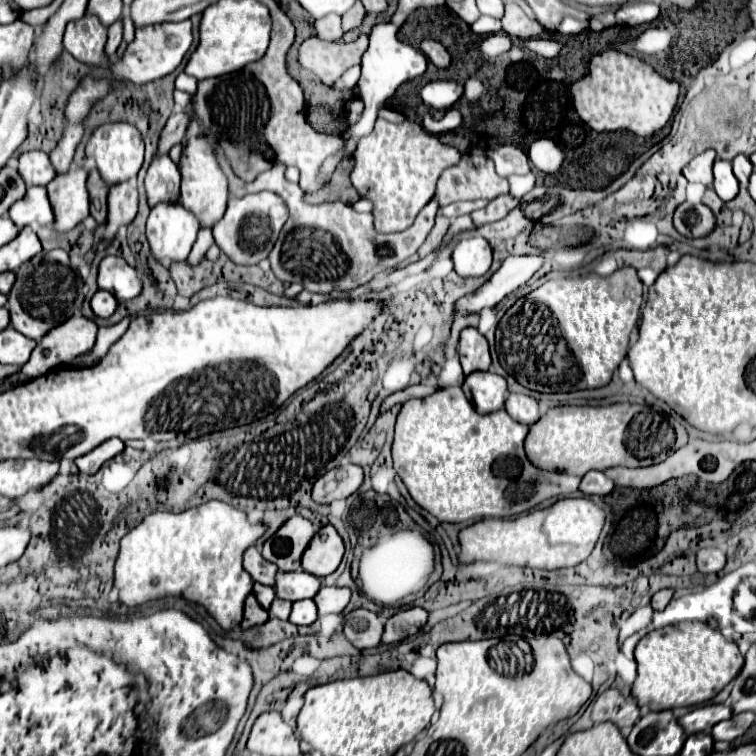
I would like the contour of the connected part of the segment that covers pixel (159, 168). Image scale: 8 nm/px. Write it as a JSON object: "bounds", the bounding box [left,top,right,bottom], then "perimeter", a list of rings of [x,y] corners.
{"bounds":[144,155,180,207],"perimeter":[[[168,155],[154,157],[144,183],[150,207],[160,201],[178,201],[180,197],[180,173],[176,163]]]}

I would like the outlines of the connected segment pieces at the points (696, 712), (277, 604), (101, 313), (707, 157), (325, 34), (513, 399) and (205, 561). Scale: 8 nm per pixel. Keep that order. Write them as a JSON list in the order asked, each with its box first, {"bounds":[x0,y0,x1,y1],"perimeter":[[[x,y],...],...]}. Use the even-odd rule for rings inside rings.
[{"bounds":[680,703,732,735],"perimeter":[[[724,703],[722,705],[700,705],[696,709],[692,709],[690,713],[686,713],[684,717],[680,717],[680,725],[682,729],[686,731],[686,735],[692,735],[692,733],[708,733],[716,723],[724,721],[724,719],[730,719],[732,717],[732,709],[726,707]]]},{"bounds":[270,599,292,619],"perimeter":[[[274,599],[272,607],[270,607],[270,615],[278,617],[278,619],[288,619],[288,613],[292,611],[292,601],[284,601],[284,599]]]},{"bounds":[92,291,118,319],"perimeter":[[[98,291],[92,297],[92,311],[102,319],[108,319],[116,311],[116,307],[118,307],[118,301],[108,291]]]},{"bounds":[684,149,716,187],"perimeter":[[[712,149],[700,153],[698,157],[694,157],[686,169],[684,169],[684,177],[690,181],[690,183],[702,183],[704,187],[712,187],[712,165],[716,161],[716,153]]]},{"bounds":[314,15,344,41],"perimeter":[[[326,15],[322,19],[316,19],[314,29],[316,29],[316,35],[324,41],[338,41],[344,35],[338,15]]]},{"bounds":[506,395,542,425],"perimeter":[[[508,395],[506,397],[506,411],[510,413],[510,417],[514,421],[524,423],[524,425],[532,425],[542,417],[538,401],[528,395]]]},{"bounds":[114,501,268,629],"perimeter":[[[206,501],[178,515],[166,511],[146,515],[144,521],[120,541],[114,573],[120,603],[134,607],[166,595],[182,595],[188,601],[204,605],[222,629],[232,629],[240,621],[242,627],[268,621],[268,611],[260,607],[254,595],[248,595],[252,593],[254,581],[242,567],[244,551],[254,547],[268,527],[264,523],[250,523],[244,511],[230,506],[226,501]]]}]

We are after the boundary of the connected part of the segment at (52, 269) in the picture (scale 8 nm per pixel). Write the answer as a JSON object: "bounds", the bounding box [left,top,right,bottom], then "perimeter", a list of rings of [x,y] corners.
{"bounds":[8,251,84,343],"perimeter":[[[42,251],[40,255],[24,263],[20,269],[16,269],[16,283],[8,293],[8,311],[12,327],[28,339],[34,339],[36,343],[42,341],[44,333],[48,333],[56,325],[62,325],[68,317],[76,313],[78,305],[84,303],[82,285],[82,277],[76,269],[72,269],[66,251]]]}

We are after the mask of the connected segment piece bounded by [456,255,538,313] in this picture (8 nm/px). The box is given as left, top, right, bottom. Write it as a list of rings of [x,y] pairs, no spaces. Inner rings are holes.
[[[510,255],[500,269],[474,293],[456,303],[458,313],[478,313],[484,307],[496,307],[506,295],[524,285],[538,271],[538,263],[530,255]]]

